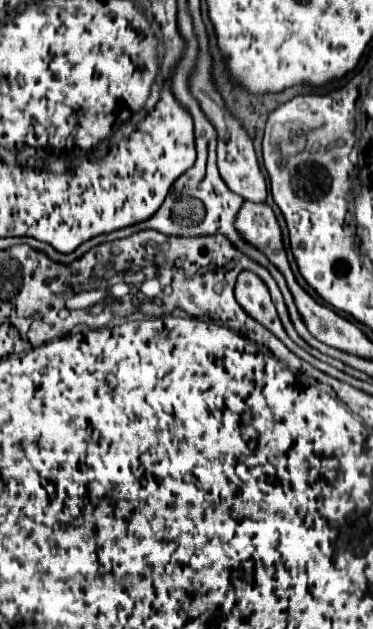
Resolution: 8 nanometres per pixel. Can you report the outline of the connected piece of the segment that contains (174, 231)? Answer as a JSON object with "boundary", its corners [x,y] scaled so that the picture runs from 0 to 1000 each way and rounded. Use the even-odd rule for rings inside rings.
{"boundary":[[[491,299],[491,302],[453,302],[453,308],[448,308],[448,315],[442,315],[442,321],[432,324],[432,331],[421,334],[421,340],[416,343],[405,343],[399,350],[389,350],[389,353],[373,353],[373,356],[357,356],[357,359],[335,359],[335,362],[324,362],[324,366],[308,366],[308,369],[292,369],[292,372],[276,372],[276,375],[255,375],[255,378],[244,378],[244,382],[233,382],[228,388],[217,388],[206,397],[196,397],[190,404],[164,404],[164,401],[153,401],[137,388],[121,388],[121,385],[105,385],[105,382],[83,382],[83,378],[72,378],[67,382],[67,388],[78,388],[78,391],[88,391],[94,397],[115,397],[131,410],[142,410],[147,417],[169,417],[169,420],[180,420],[180,417],[196,417],[196,413],[206,413],[217,404],[228,404],[233,397],[244,397],[249,391],[260,391],[260,388],[271,388],[271,385],[287,385],[287,382],[314,382],[314,378],[335,378],[335,375],[351,375],[351,372],[362,372],[362,369],[373,369],[373,366],[389,366],[389,362],[410,362],[410,366],[426,366],[426,369],[437,369],[437,372],[448,372],[448,375],[534,375],[534,372],[582,372],[582,369],[592,369],[592,372],[603,372],[609,378],[619,378],[619,385],[630,385],[630,391],[641,391],[641,397],[651,397],[668,410],[678,410],[684,417],[694,417],[694,420],[705,420],[727,436],[732,436],[732,442],[743,445],[743,452],[748,452],[748,458],[753,458],[753,464],[759,464],[759,471],[764,471],[764,480],[769,483],[791,483],[791,477],[786,477],[786,467],[775,464],[775,458],[769,458],[769,448],[764,448],[764,442],[759,442],[759,436],[721,417],[721,410],[689,394],[689,391],[678,391],[678,388],[668,388],[641,369],[635,369],[635,362],[630,362],[630,347],[635,347],[635,340],[641,340],[641,334],[646,334],[646,328],[651,328],[651,315],[646,312],[625,312],[625,328],[534,328],[534,315],[512,315],[512,308],[507,308],[507,302],[512,299]]]}

